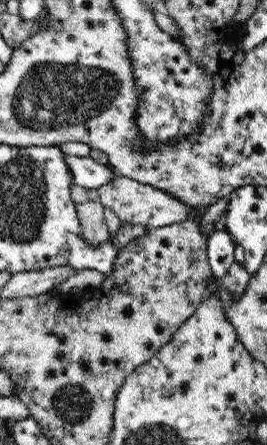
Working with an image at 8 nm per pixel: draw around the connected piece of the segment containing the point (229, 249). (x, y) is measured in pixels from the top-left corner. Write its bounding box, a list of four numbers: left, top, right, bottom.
[207,227,235,278]

